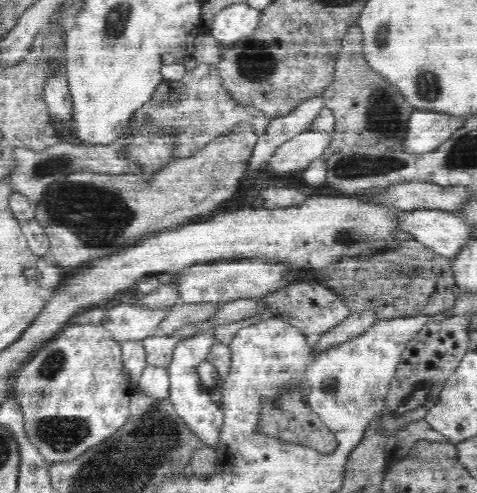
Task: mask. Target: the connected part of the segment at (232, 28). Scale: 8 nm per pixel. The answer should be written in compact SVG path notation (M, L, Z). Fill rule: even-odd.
M245 2L233 4L214 17L207 32L220 50L226 50L251 34L259 24L260 15L259 9L250 8Z

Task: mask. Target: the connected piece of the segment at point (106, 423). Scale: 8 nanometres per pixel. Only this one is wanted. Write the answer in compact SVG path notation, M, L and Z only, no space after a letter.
M106 324L67 325L44 348L36 351L21 369L13 389L21 404L24 432L28 441L47 463L78 458L86 450L108 440L120 428L130 423L131 395L135 386L130 384L124 372L121 342Z

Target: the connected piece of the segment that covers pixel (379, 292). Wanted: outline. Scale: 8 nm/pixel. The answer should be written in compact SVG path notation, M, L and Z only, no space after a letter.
M402 231L400 234L399 240L404 242L402 248L370 258L340 259L321 271L323 279L320 282L342 296L354 312L380 309L382 320L421 313L434 317L448 315L460 295L452 271L453 259L436 254Z

